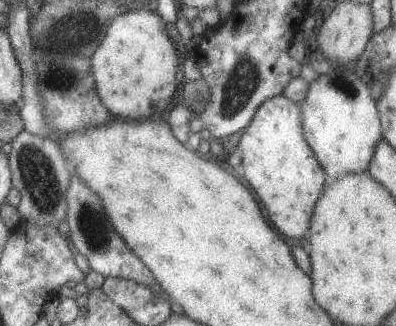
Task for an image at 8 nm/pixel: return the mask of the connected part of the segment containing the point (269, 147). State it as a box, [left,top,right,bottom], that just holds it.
[238,97,328,239]

